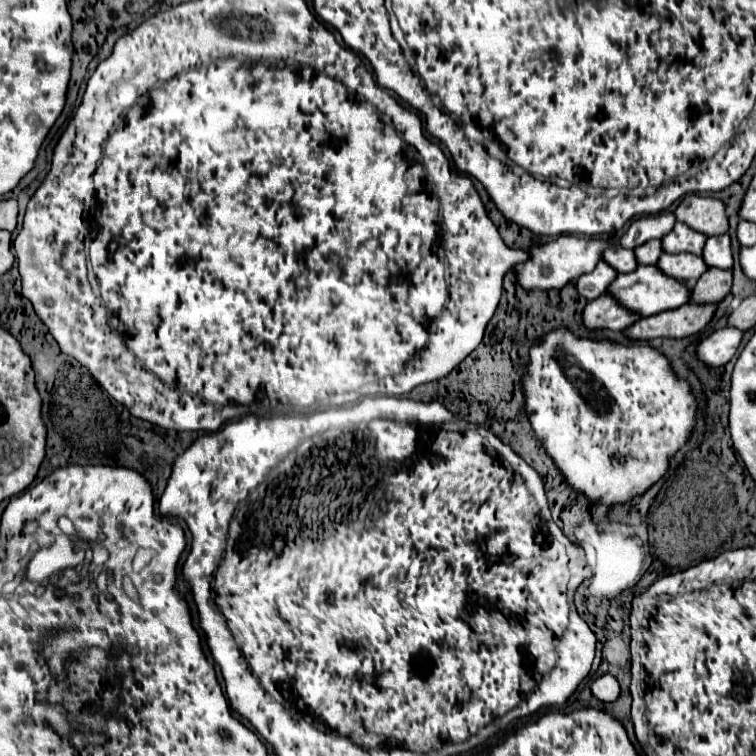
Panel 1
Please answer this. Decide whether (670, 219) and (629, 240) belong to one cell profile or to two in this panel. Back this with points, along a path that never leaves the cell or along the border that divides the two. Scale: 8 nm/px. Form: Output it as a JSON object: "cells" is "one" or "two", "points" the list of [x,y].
{"cells":"one","points":[[635,225]]}

